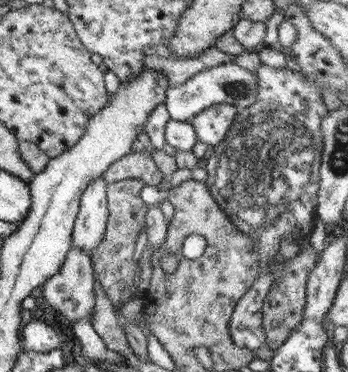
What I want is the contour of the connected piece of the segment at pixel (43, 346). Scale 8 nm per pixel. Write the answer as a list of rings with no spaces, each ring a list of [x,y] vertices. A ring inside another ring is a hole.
[[[30,320],[22,328],[21,348],[30,352],[48,352],[54,349],[63,349],[63,344],[68,342],[68,336],[64,335],[59,329],[56,329],[44,321]]]

